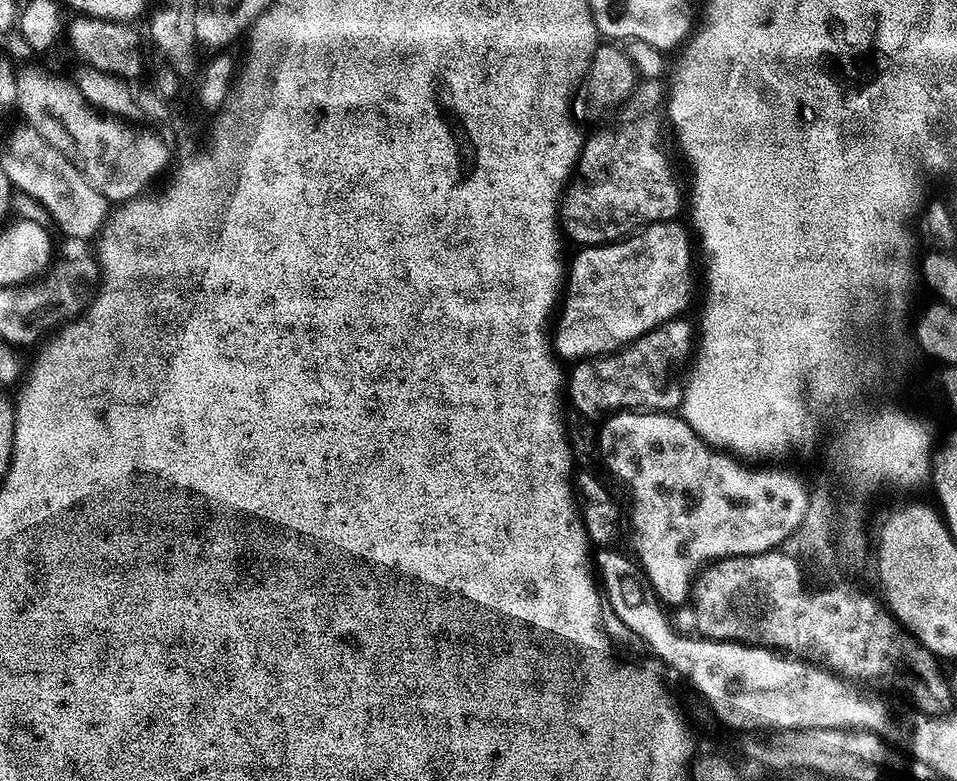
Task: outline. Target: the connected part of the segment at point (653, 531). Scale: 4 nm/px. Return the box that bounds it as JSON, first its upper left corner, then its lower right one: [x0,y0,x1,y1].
[598,410,792,605]

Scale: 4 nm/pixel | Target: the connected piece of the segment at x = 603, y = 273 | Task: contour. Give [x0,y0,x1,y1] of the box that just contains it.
[550,222,694,362]

